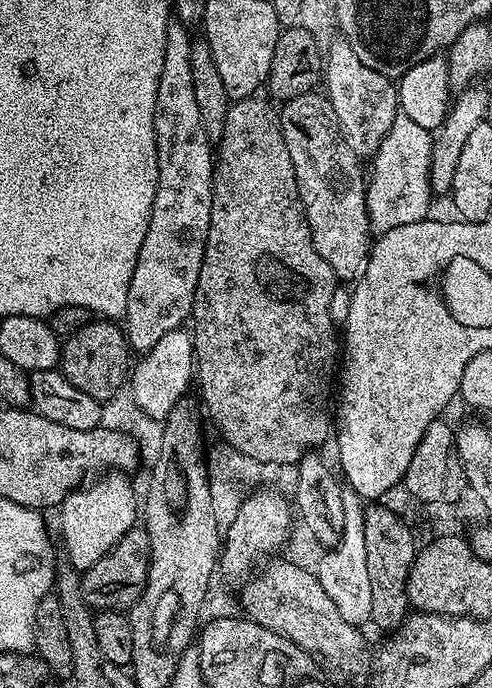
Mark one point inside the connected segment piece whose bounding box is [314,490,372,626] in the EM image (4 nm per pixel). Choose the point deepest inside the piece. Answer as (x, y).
(342, 572)

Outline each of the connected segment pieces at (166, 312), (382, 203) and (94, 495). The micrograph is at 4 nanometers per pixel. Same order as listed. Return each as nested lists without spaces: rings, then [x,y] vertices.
[[[169,19],[166,26],[166,50],[162,58],[162,78],[158,78],[158,98],[154,102],[158,186],[154,194],[154,206],[150,210],[150,226],[146,230],[146,238],[142,238],[142,250],[138,250],[134,278],[130,278],[130,294],[126,294],[126,314],[122,321],[129,349],[136,354],[149,352],[165,334],[181,327],[191,317],[198,274],[202,270],[204,247],[210,230],[214,142],[206,134],[206,126],[202,126],[202,114],[198,111],[194,95],[194,77],[190,70],[193,37],[188,36],[188,32],[189,29],[179,20]]]
[[[398,114],[394,118],[394,122],[390,126],[390,130],[386,134],[386,138],[382,138],[382,142],[378,146],[376,155],[371,157],[370,164],[372,164],[372,172],[370,168],[370,175],[366,180],[366,187],[368,193],[366,194],[366,208],[368,210],[368,217],[370,218],[370,226],[372,227],[373,233],[379,234],[382,232],[389,232],[394,230],[398,226],[410,226],[410,222],[418,222],[419,220],[429,219],[430,212],[428,212],[428,207],[432,204],[432,199],[434,199],[434,193],[432,191],[432,183],[430,182],[430,158],[432,157],[432,138],[433,133],[422,130],[422,126],[416,125],[415,122],[410,122],[410,118],[406,118],[403,114]]]
[[[124,474],[105,475],[73,492],[59,505],[60,532],[64,535],[64,548],[68,551],[67,561],[73,568],[83,570],[94,566],[94,562],[103,558],[120,541],[122,534],[137,527],[138,492],[136,496],[128,479]]]

